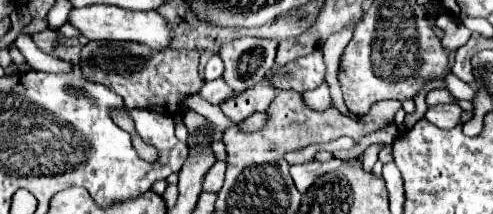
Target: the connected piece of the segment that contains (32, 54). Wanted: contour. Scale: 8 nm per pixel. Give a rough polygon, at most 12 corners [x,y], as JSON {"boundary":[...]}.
{"boundary":[[20,35],[16,47],[32,71],[62,71],[68,61],[42,53],[30,35]]}

